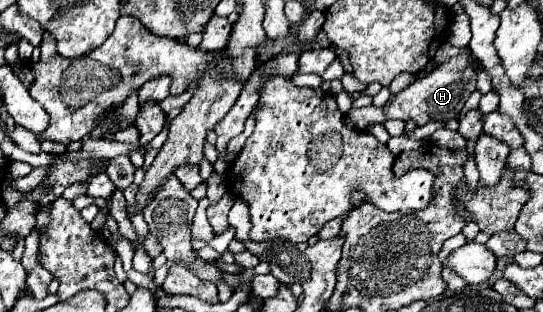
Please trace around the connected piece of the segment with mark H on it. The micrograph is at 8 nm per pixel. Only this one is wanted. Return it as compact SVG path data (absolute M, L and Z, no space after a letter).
M463 50L459 52L455 58L443 62L441 66L437 66L433 72L429 72L427 76L415 80L409 88L405 88L403 92L395 94L385 106L385 114L387 118L399 118L399 120L415 120L419 116L429 116L433 120L457 120L467 98L475 92L475 84L477 84L477 64L475 58Z

